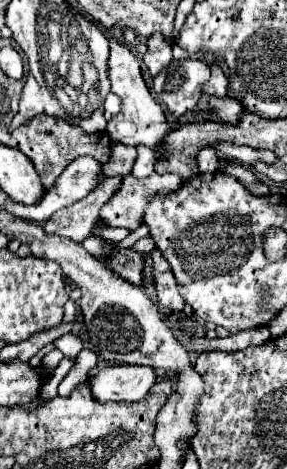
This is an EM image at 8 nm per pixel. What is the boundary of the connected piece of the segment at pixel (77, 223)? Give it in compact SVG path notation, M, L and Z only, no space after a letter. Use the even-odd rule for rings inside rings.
M122 175L104 179L96 189L88 193L88 197L54 213L54 217L50 217L50 221L44 225L46 233L68 237L76 243L82 243L98 223L100 207L106 201L110 201L110 197L120 189L120 183L122 183Z

